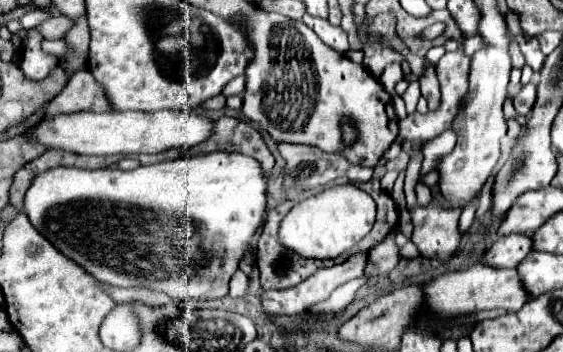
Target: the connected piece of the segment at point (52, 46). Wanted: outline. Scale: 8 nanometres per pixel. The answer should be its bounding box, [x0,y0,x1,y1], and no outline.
[43,40,67,56]

